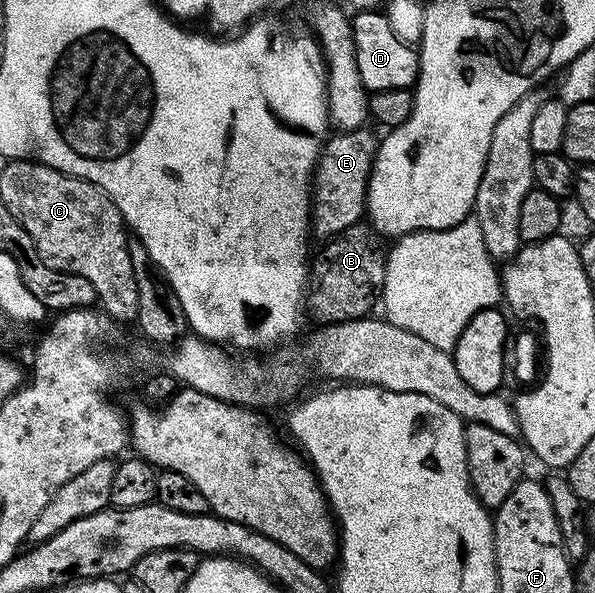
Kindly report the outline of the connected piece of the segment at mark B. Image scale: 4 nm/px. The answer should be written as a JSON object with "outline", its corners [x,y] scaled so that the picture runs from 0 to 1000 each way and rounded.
{"outline":[[[610,376],[597,378],[592,384],[583,384],[566,398],[556,400],[551,411],[538,427],[526,430],[521,438],[521,457],[518,460],[518,477],[511,496],[511,518],[516,531],[524,533],[539,548],[573,546],[590,540],[608,540],[620,531],[625,518],[634,518],[645,491],[645,447],[649,444],[647,427],[639,425],[640,406],[634,393],[624,383]]]}

